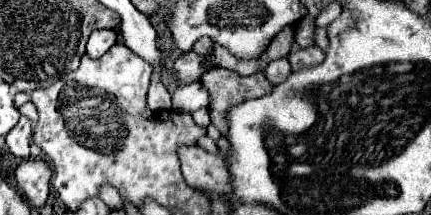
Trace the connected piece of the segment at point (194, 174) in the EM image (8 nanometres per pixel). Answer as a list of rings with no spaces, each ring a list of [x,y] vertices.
[[[181,147],[179,149],[181,171],[189,187],[203,189],[207,193],[217,195],[219,199],[229,197],[233,191],[231,173],[221,157],[207,153],[201,147]]]

